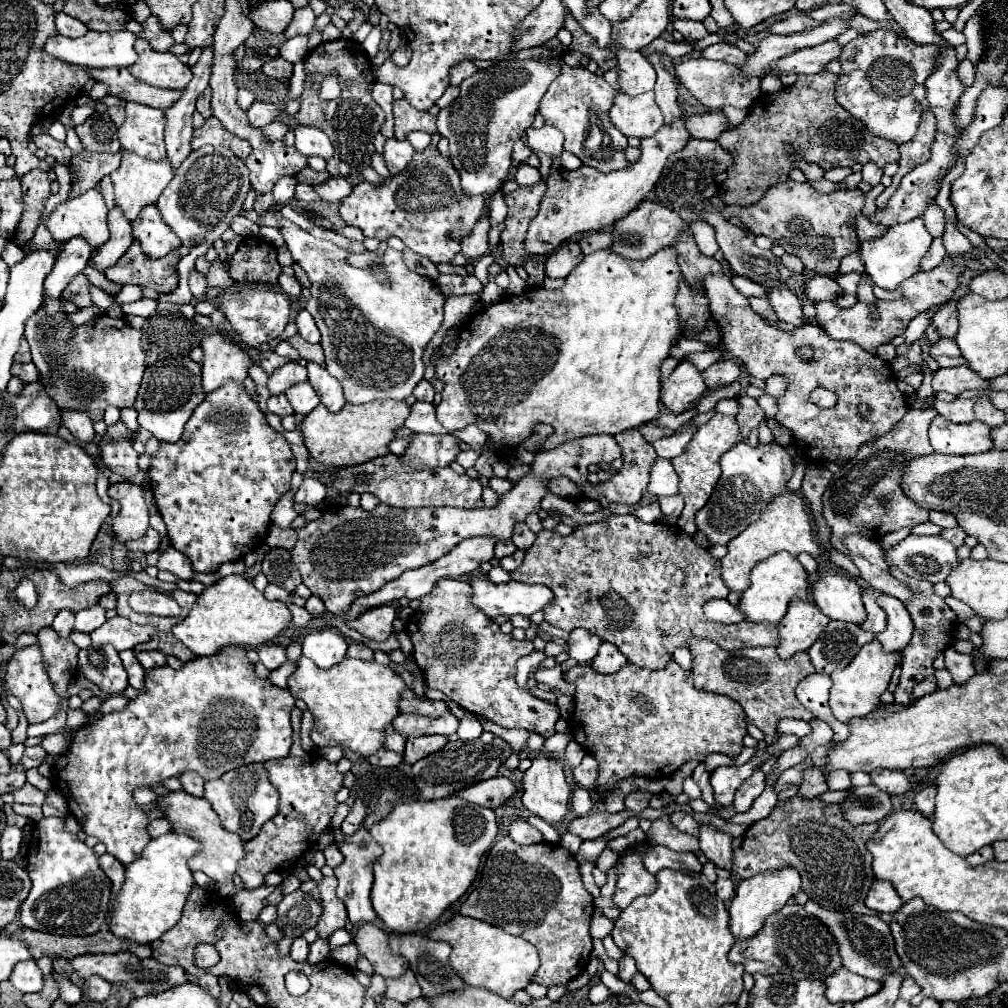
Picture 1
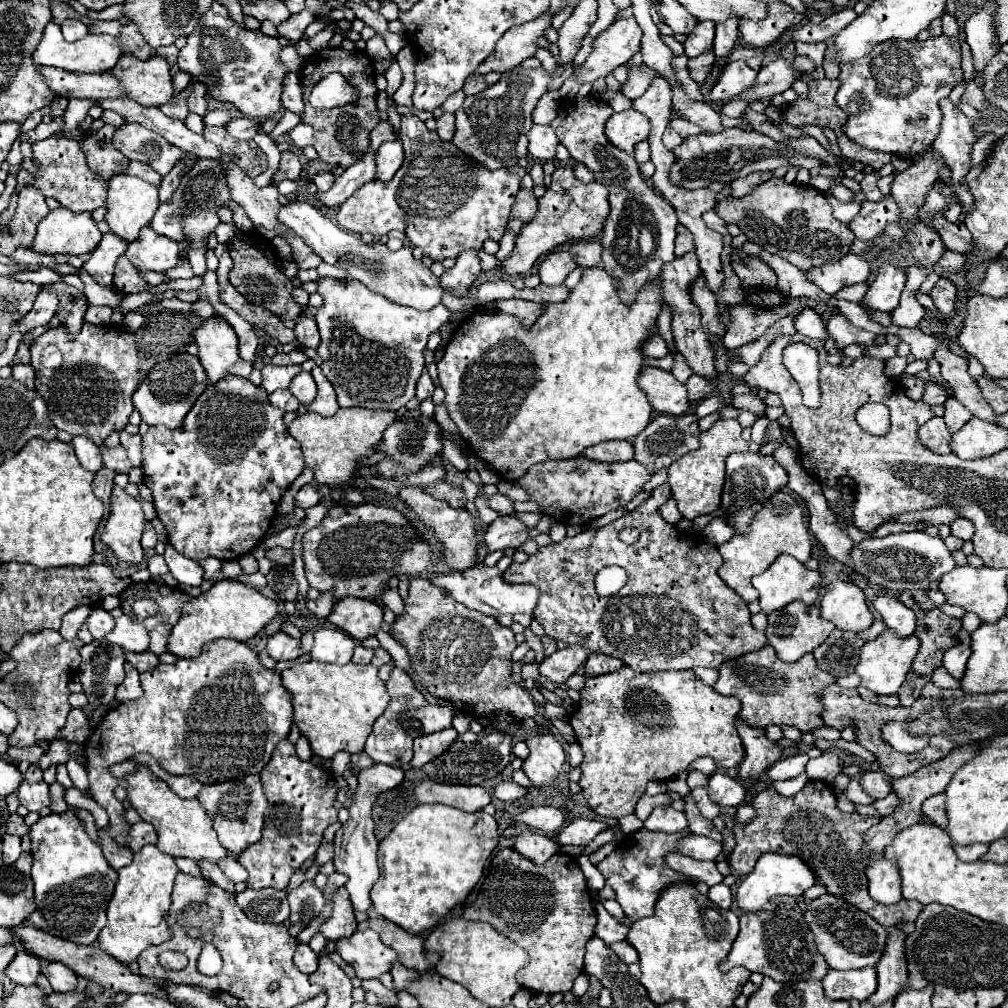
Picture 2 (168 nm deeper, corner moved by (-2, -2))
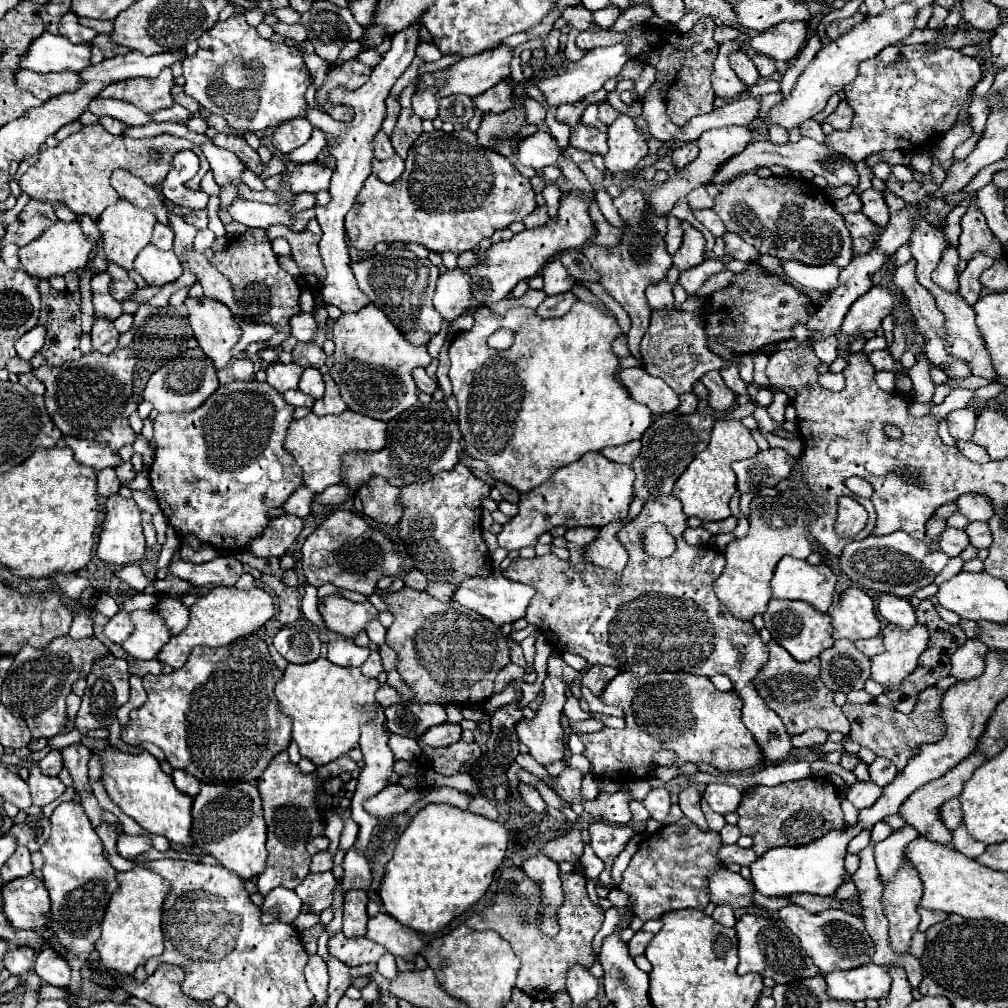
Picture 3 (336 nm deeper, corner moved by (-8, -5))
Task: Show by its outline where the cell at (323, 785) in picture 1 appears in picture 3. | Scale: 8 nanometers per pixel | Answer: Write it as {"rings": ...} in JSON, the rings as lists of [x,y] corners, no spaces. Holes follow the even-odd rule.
{"rings":[[[280,752],[260,774],[256,786],[262,798],[264,820],[268,824],[268,862],[266,870],[258,876],[258,892],[266,896],[277,886],[295,890],[309,873],[311,856],[306,852],[306,842],[324,834],[322,812],[316,808],[316,794],[320,792],[320,784],[316,774],[302,774],[298,766],[288,760],[288,752]]]}

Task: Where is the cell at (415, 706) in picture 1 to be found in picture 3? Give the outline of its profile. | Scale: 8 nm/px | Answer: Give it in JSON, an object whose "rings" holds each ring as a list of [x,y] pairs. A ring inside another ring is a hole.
{"rings":[[[392,736],[390,738],[390,748],[394,752],[396,760],[414,760],[420,756],[420,748],[416,740],[402,738],[402,736]]]}

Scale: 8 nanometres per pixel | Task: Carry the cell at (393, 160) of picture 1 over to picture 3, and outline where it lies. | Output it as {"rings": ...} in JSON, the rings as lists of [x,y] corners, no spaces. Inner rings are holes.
{"rings":[[[392,156],[388,160],[372,160],[372,174],[384,182],[394,182],[404,172],[404,160],[400,156]]]}

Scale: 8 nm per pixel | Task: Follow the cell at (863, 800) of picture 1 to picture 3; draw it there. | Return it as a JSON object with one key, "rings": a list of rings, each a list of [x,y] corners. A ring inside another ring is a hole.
{"rings":[[[972,752],[972,754],[966,756],[960,764],[956,764],[952,770],[948,770],[942,778],[936,778],[936,780],[928,782],[926,786],[918,788],[918,790],[904,802],[904,806],[902,806],[902,810],[900,810],[900,814],[904,816],[904,820],[906,820],[908,824],[912,824],[922,836],[926,834],[928,840],[948,846],[948,844],[952,842],[952,832],[940,822],[940,818],[938,818],[938,808],[940,808],[940,804],[944,804],[944,802],[950,800],[952,796],[960,796],[964,784],[972,778],[972,772],[974,772],[980,764],[984,764],[984,760],[986,760],[986,758],[984,758],[982,752]]]}

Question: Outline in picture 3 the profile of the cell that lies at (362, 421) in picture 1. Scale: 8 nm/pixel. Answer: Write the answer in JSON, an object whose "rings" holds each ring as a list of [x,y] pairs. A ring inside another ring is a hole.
{"rings":[[[346,410],[338,416],[316,416],[308,414],[300,420],[294,420],[288,428],[284,448],[294,456],[296,464],[302,468],[302,480],[308,490],[322,492],[332,484],[340,484],[340,458],[344,452],[354,450],[380,450],[386,444],[386,422],[374,420],[352,410]]]}

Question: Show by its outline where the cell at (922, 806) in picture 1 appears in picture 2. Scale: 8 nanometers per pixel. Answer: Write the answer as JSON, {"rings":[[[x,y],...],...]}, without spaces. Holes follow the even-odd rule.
{"rings":[[[942,793],[942,795],[930,797],[930,799],[926,799],[926,801],[922,803],[922,811],[924,811],[924,815],[928,817],[928,821],[934,823],[934,825],[938,825],[938,827],[942,827],[942,829],[946,827],[944,801],[946,801],[946,797],[944,797],[944,793]]]}

